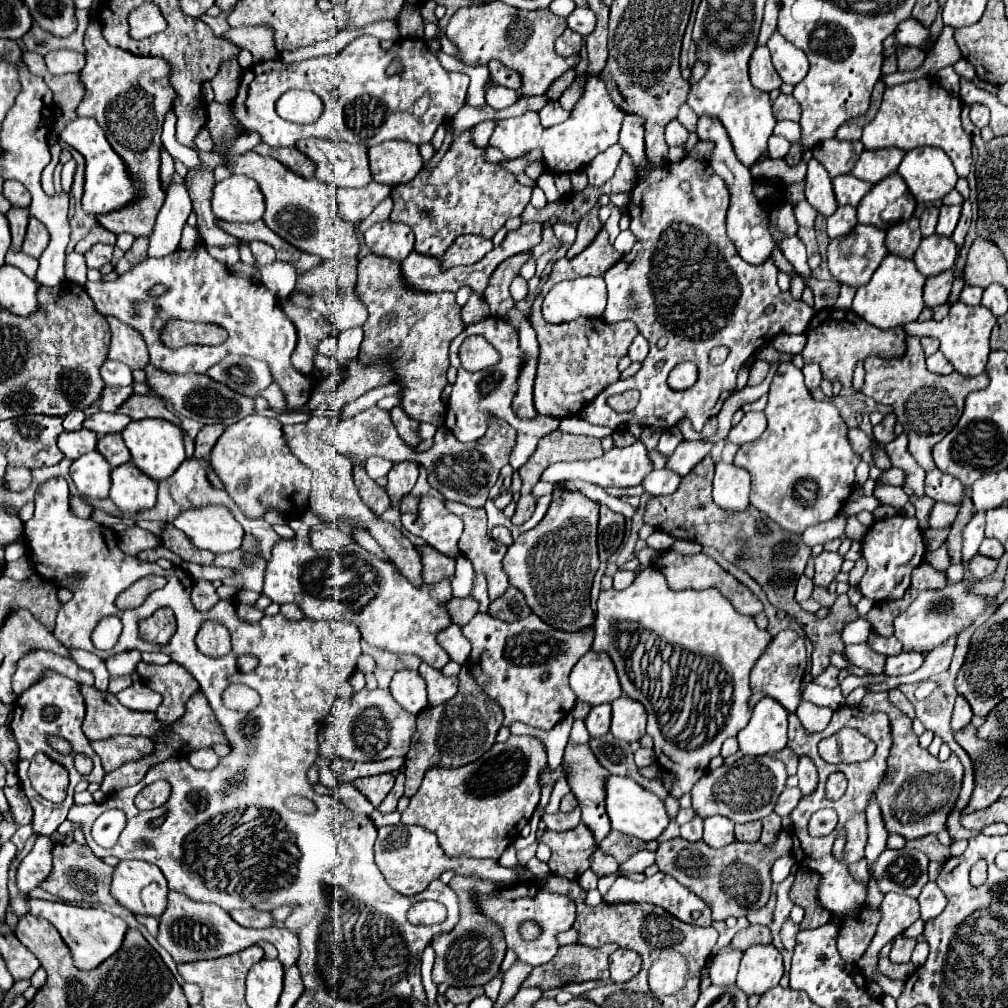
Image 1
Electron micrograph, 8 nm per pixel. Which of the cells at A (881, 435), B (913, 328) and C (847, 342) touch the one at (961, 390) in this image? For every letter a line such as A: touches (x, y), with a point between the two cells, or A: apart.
A: touches (896, 418)
B: touches (967, 376)
C: touches (889, 357)

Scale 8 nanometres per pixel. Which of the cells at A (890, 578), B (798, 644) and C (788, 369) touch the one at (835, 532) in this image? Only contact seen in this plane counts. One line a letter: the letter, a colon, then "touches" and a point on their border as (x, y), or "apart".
A: apart
B: apart
C: touches (820, 522)

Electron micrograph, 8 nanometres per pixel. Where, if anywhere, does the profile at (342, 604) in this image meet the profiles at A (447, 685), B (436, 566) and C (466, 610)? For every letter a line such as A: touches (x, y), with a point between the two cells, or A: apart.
A: touches (431, 666)
B: touches (437, 580)
C: touches (448, 611)

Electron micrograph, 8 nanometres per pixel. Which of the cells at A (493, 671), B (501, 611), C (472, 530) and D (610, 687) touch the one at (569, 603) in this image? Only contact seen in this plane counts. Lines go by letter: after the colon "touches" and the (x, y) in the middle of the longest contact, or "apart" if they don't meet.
A: touches (559, 628)
B: touches (523, 595)
C: touches (504, 569)
D: apart

